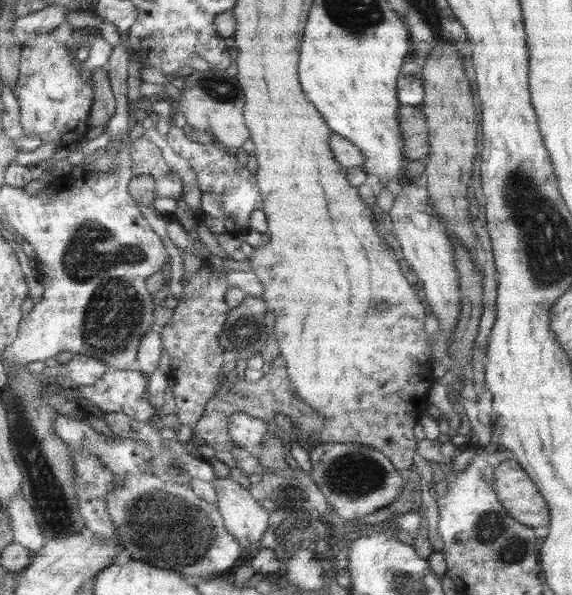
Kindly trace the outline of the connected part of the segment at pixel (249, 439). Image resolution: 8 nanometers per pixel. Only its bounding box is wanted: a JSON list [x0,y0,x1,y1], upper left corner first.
[226,413,268,460]

